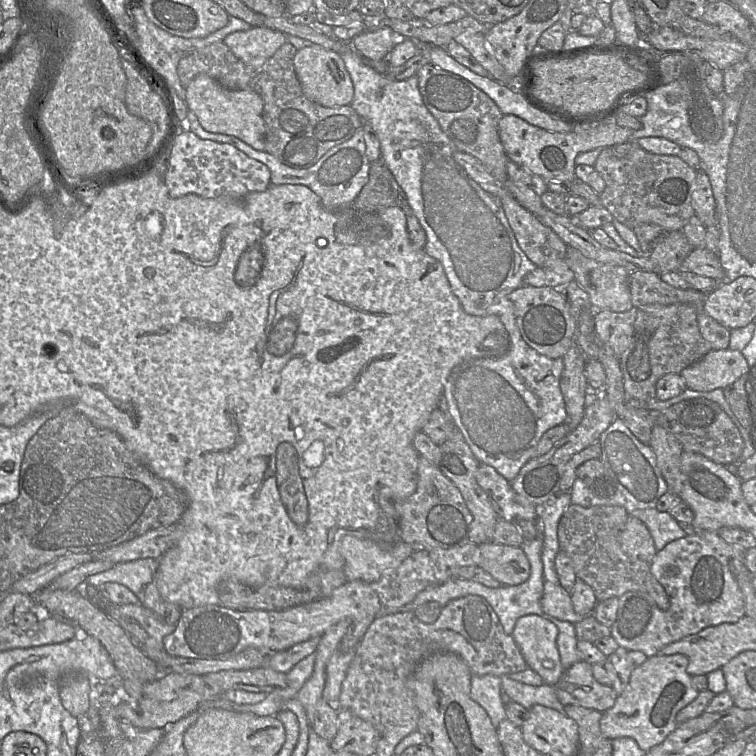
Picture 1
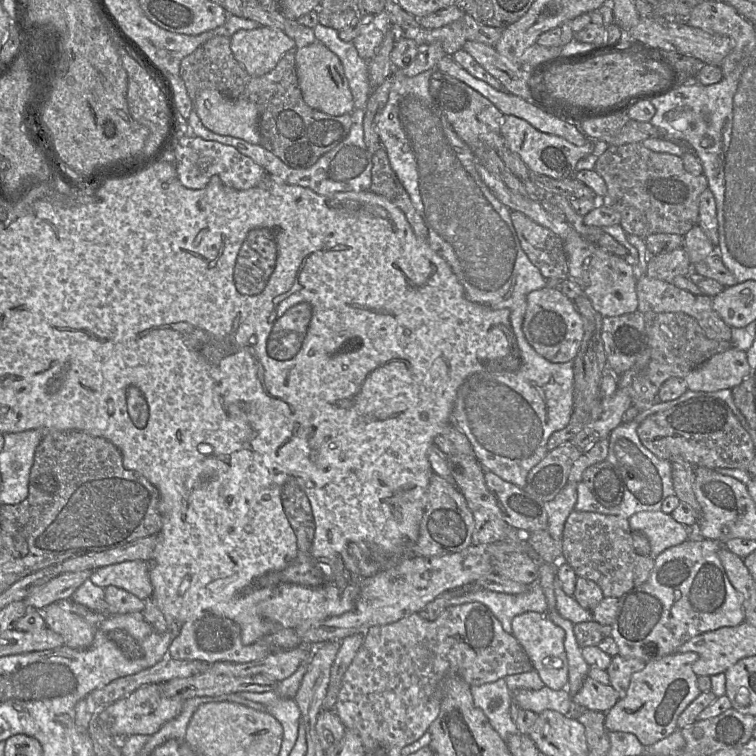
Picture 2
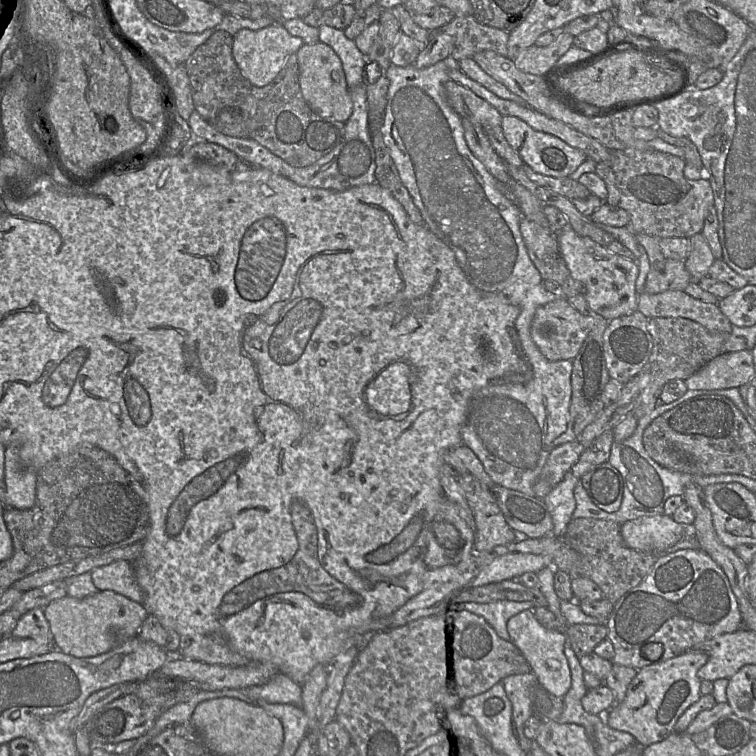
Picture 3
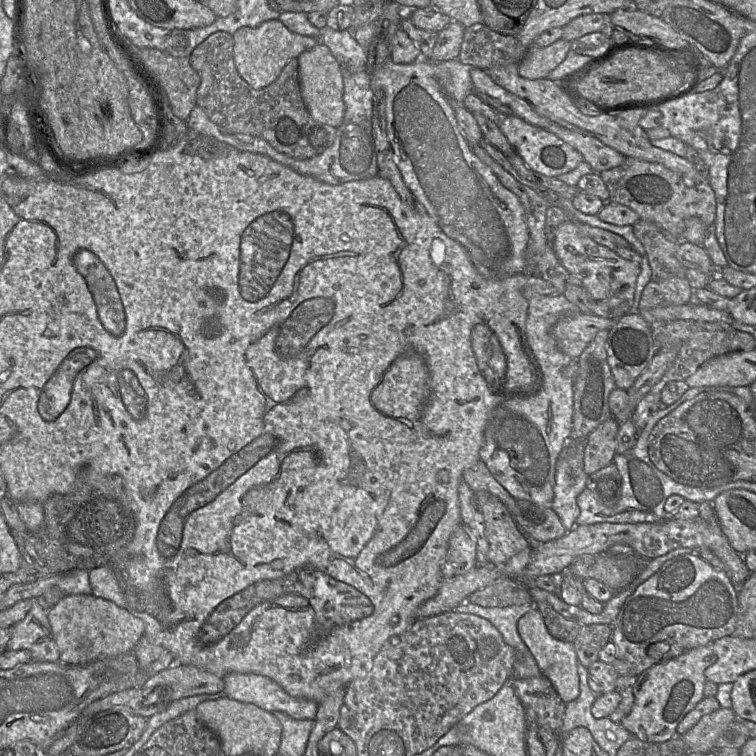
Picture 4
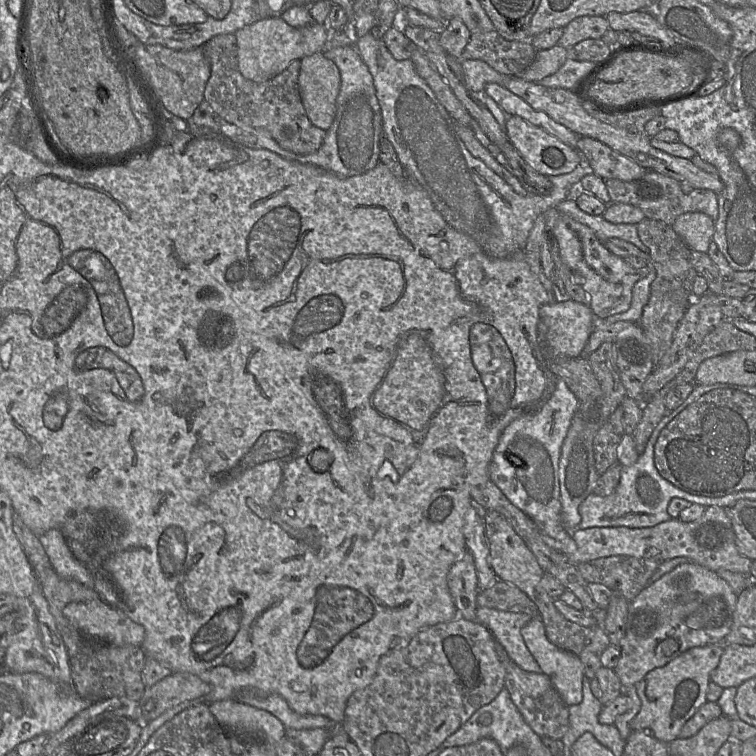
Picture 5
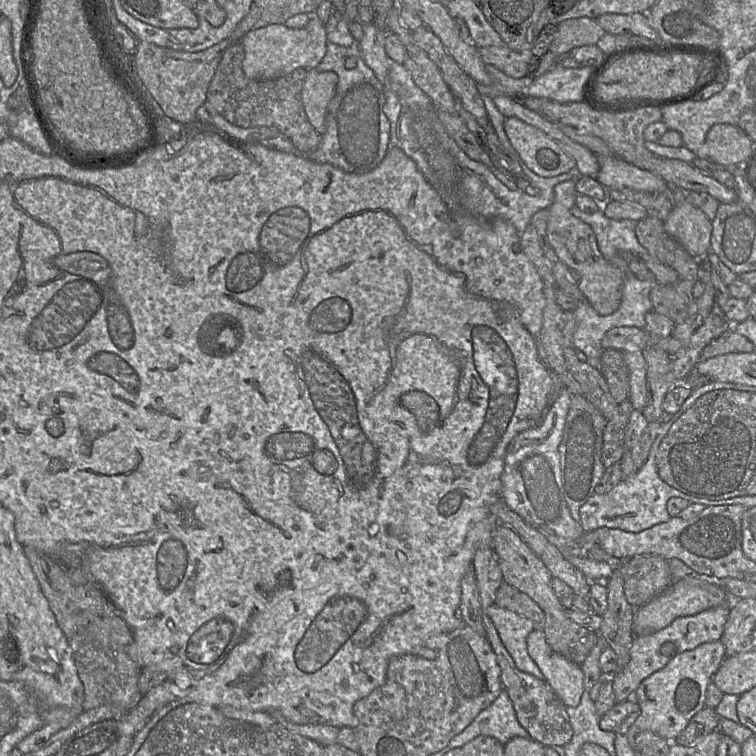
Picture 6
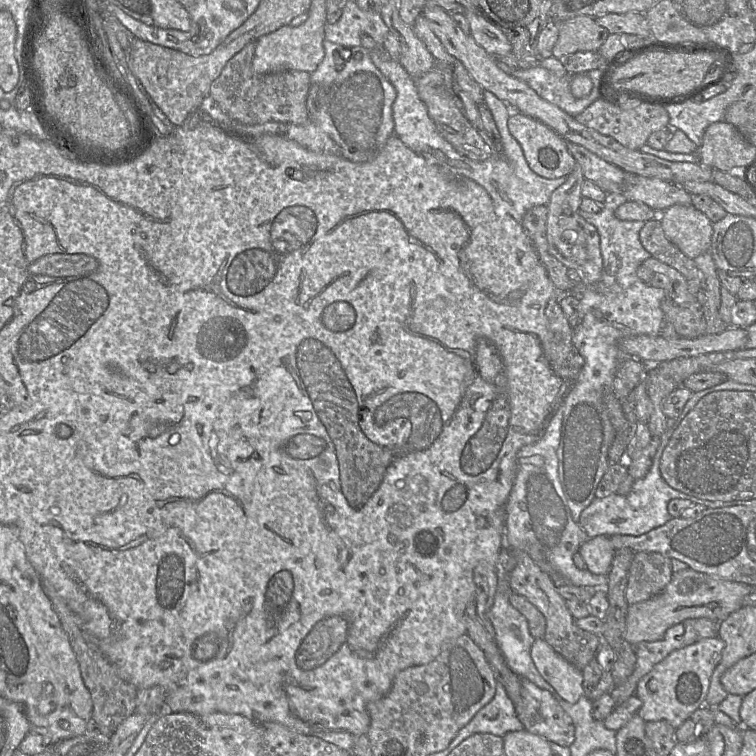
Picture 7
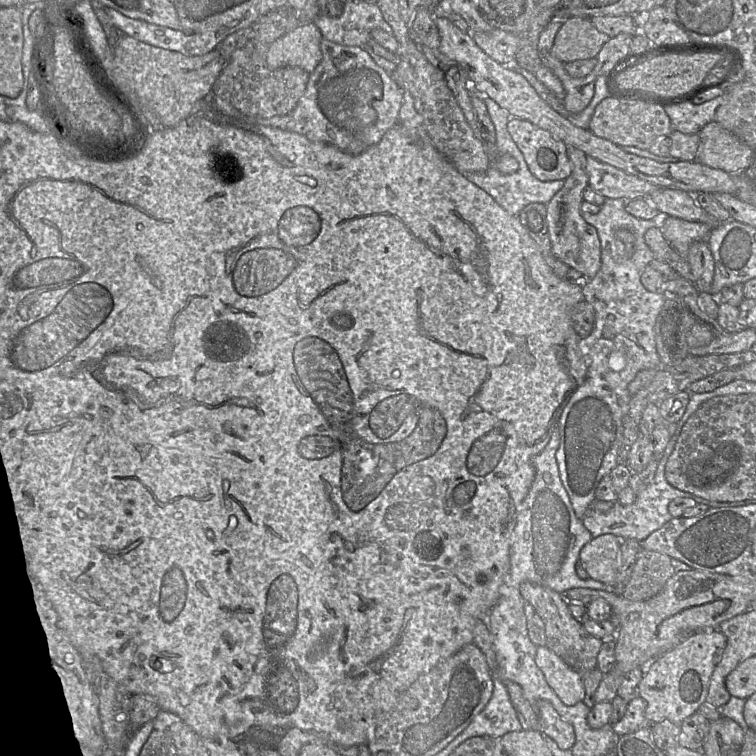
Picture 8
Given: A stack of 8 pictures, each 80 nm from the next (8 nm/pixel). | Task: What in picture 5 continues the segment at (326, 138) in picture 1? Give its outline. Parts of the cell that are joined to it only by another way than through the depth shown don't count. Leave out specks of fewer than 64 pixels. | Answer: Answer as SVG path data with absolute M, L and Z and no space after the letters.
M235 34L216 35L203 45L202 50L211 68L211 75L204 90L204 102L209 104L218 117L239 128L265 130L283 149L295 154L311 154L321 147L326 131L311 123L303 106L298 86L300 60L292 61L282 73L273 79L257 83L244 78L239 71Z

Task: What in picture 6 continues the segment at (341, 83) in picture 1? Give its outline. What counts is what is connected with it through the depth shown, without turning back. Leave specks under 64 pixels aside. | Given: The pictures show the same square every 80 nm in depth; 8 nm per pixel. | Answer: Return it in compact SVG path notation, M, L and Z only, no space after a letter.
M316 68L307 70L301 99L309 122L320 135L325 132L326 110L337 85L338 75L335 72L319 72Z

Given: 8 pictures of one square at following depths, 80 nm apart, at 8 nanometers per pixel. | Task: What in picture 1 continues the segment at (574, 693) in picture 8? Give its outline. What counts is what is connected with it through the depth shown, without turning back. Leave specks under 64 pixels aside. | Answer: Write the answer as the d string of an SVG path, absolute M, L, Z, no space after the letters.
M525 615L516 621L511 635L528 667L538 673L545 684L555 686L565 671L556 643L555 624L539 615Z

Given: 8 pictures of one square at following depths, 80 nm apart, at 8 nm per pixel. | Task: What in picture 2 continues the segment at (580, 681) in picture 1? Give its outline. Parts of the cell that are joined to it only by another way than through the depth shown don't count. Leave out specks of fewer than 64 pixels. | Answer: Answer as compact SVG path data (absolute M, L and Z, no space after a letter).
M587 676L581 689L572 696L572 701L575 707L606 713L619 698L618 692L610 684L602 684Z

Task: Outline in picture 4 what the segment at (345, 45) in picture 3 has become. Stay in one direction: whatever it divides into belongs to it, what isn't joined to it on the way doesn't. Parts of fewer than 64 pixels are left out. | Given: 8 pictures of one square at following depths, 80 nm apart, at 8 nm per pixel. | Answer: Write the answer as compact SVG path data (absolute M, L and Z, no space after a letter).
M325 27L320 29L319 42L329 48L342 69L356 73L366 69L367 52L352 33L350 29L336 31Z

